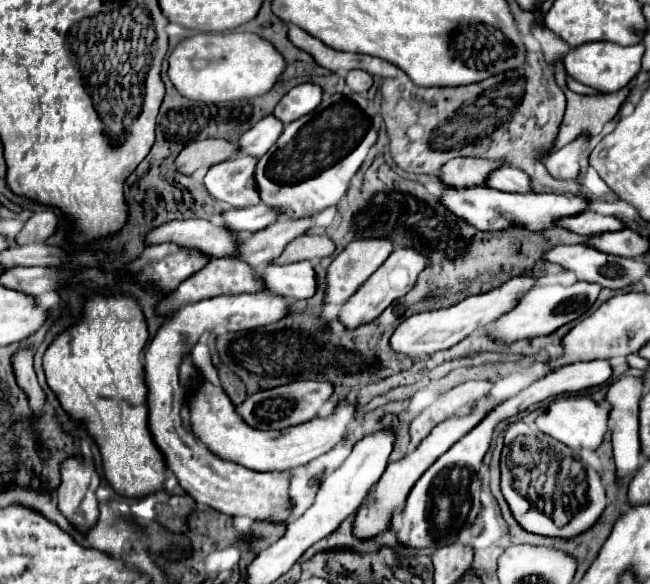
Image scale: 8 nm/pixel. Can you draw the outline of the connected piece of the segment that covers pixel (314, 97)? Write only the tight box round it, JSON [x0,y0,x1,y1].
[274,83,322,125]

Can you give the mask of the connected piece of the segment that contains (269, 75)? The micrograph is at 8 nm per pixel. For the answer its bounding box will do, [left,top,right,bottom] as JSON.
[168,33,286,103]

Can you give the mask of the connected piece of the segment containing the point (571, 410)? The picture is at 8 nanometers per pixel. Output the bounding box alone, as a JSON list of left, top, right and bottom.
[536,397,610,451]

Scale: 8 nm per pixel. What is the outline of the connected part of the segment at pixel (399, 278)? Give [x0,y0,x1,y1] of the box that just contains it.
[336,249,426,329]

